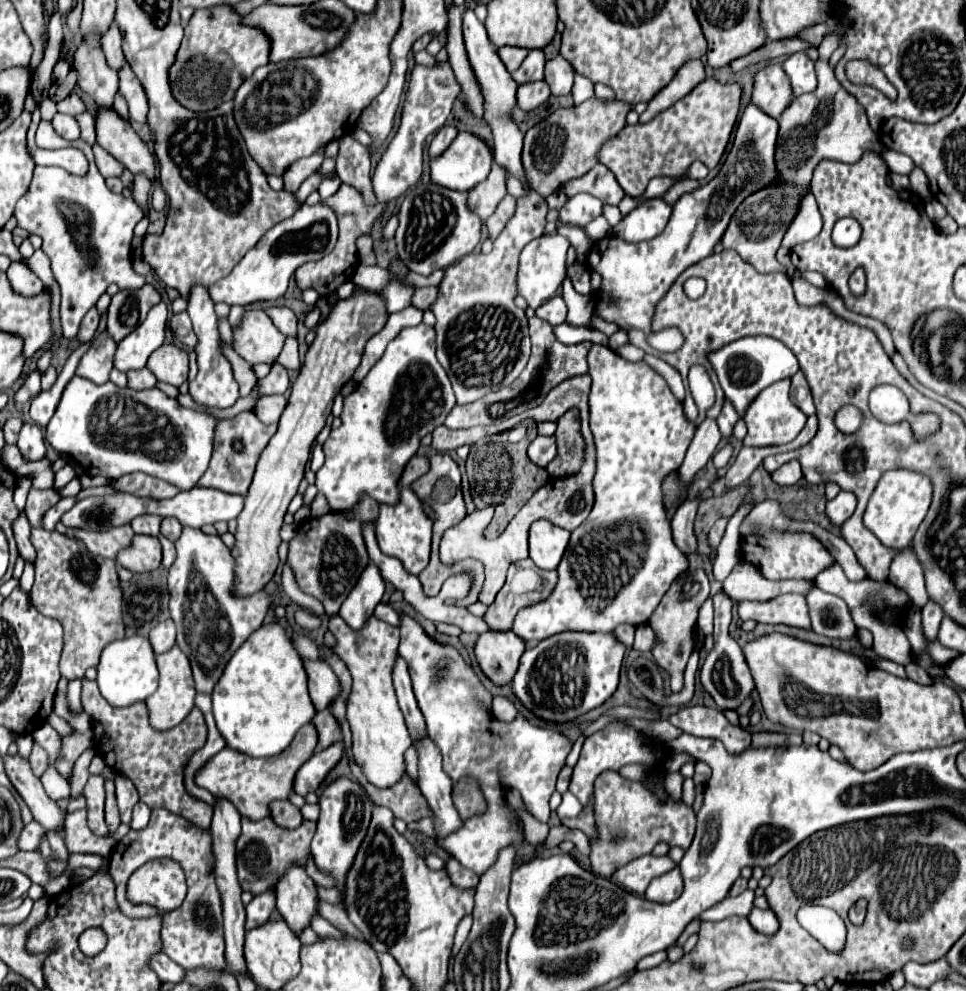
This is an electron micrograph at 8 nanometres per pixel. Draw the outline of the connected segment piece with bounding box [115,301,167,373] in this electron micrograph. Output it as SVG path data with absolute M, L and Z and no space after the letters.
M161 301L159 305L153 305L147 319L117 345L115 369L123 373L131 369L143 369L149 355L163 345L165 323L167 323L167 307Z

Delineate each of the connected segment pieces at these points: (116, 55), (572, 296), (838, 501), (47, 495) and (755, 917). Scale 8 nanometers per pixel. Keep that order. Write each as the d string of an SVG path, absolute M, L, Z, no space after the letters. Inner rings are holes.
M115 23L101 37L99 47L105 53L105 59L107 59L107 63L109 63L109 67L113 71L121 71L127 65L127 59L125 59L125 55L121 51L121 31L119 31L119 27Z
M565 277L563 285L561 285L561 295L569 307L569 323L573 325L583 325L583 327L589 327L589 317L591 317L591 311L595 307L595 301L591 297L585 297L585 295L579 295L573 285L571 285L571 279Z
M841 491L833 501L829 501L829 503L827 503L825 513L829 515L829 519L831 519L831 523L833 523L833 525L841 527L841 525L843 525L843 523L853 515L855 505L857 505L855 495L853 495L853 493L849 493L849 491Z
M31 489L29 497L27 497L27 507L25 507L25 515L29 519L29 525L31 527L39 527L43 513L49 507L53 507L57 501L61 501L61 495L55 489L51 489L51 491Z
M753 909L751 913L749 913L749 923L753 925L753 929L755 931L759 931L759 933L763 933L763 935L775 935L777 931L779 931L779 919L777 919L777 915L771 911L771 909L767 909L767 911L761 911L761 909Z

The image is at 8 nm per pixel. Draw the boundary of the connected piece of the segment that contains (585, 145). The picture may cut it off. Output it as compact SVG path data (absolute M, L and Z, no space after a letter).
M597 97L575 105L571 109L557 109L547 119L539 121L525 133L523 167L529 173L529 183L543 197L549 197L571 179L583 177L599 163L599 151L611 137L627 125L625 115L631 111L629 103L599 101Z

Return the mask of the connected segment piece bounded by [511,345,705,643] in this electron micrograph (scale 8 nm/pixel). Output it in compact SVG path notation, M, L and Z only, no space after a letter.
M593 345L591 351L589 351L589 375L593 377L593 387L591 387L591 395L589 395L589 407L591 407L591 431L593 431L593 437L595 437L595 445L597 445L597 473L595 473L595 479L593 479L593 489L595 489L595 505L593 505L593 511L589 513L589 517L573 531L571 535L571 541L569 541L569 547L557 567L557 573L559 573L559 579L557 579L557 585L555 589L551 591L551 595L545 599L545 601L539 601L535 605L529 605L529 607L523 607L515 619L513 619L513 625L511 625L511 631L515 635L519 635L521 639L525 639L527 643L539 643L555 633L561 633L561 631L603 631L603 633L611 633L619 623L631 623L631 625L641 625L645 623L645 619L653 613L653 609L657 607L657 603L661 601L661 597L665 595L665 591L669 589L669 585L675 581L677 575L681 575L683 571L689 569L689 559L687 555L675 545L673 541L673 533L671 533L671 523L667 519L667 511L663 507L663 499L661 499L661 479L669 473L669 471L675 471L679 469L679 465L683 463L683 457L685 457L685 451L693 439L693 433L697 429L697 425L705 419L705 415L701 415L701 419L697 419L697 423L689 423L683 415L683 407L681 403L673 397L673 393L669 391L665 379L661 379L661 375L657 375L657 371L653 371L645 361L627 361L623 359L621 355L617 355L613 349L605 347L605 345Z

